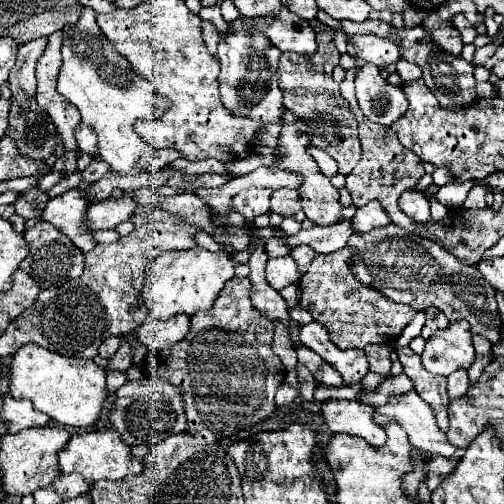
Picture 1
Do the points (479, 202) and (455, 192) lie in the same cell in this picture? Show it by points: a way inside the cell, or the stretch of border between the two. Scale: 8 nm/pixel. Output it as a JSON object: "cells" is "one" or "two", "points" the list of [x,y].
{"cells":"two","points":[[462,207],[463,202],[465,202],[467,196],[469,195],[469,192],[471,191],[471,188],[473,188],[473,186],[475,186],[477,183]]}

